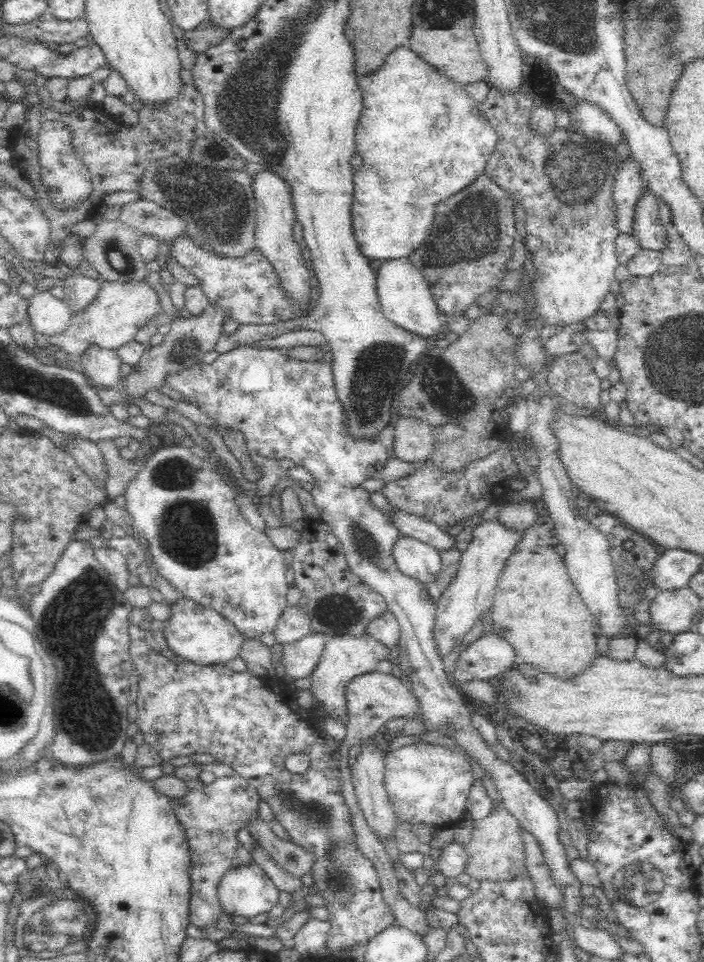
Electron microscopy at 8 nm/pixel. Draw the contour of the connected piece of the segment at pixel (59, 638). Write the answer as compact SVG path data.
M74 541L60 558L56 570L41 583L41 589L33 592L27 606L35 627L35 637L56 664L54 688L53 724L56 735L49 746L50 756L60 765L76 771L89 769L120 758L126 744L128 730L128 697L132 659L129 655L130 638L128 628L132 606L114 585L113 577L100 567L94 559L91 544Z

